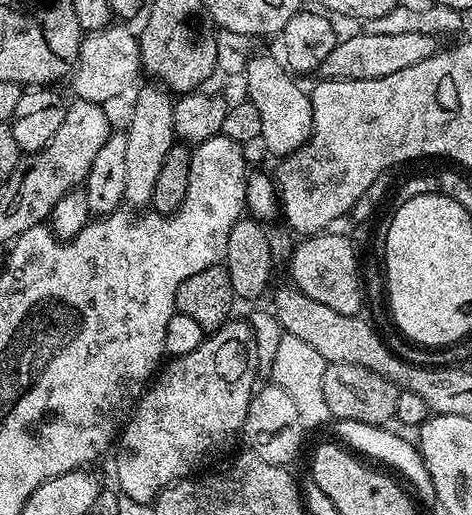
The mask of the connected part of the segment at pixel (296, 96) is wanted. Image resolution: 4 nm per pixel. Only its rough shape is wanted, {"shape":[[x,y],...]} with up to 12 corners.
{"shape":[[251,55],[245,95],[277,158],[312,134],[310,92],[275,56]]}

